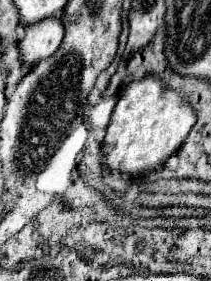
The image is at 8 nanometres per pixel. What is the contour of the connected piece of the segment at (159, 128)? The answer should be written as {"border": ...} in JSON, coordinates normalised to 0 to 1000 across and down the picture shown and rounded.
{"border":[[[697,267],[659,288],[621,288],[564,324],[555,374],[536,388],[507,480],[488,502],[498,580],[526,609],[592,623],[659,623],[773,587],[877,502],[924,445],[924,395],[877,352],[810,310],[782,310],[744,267]]]}

